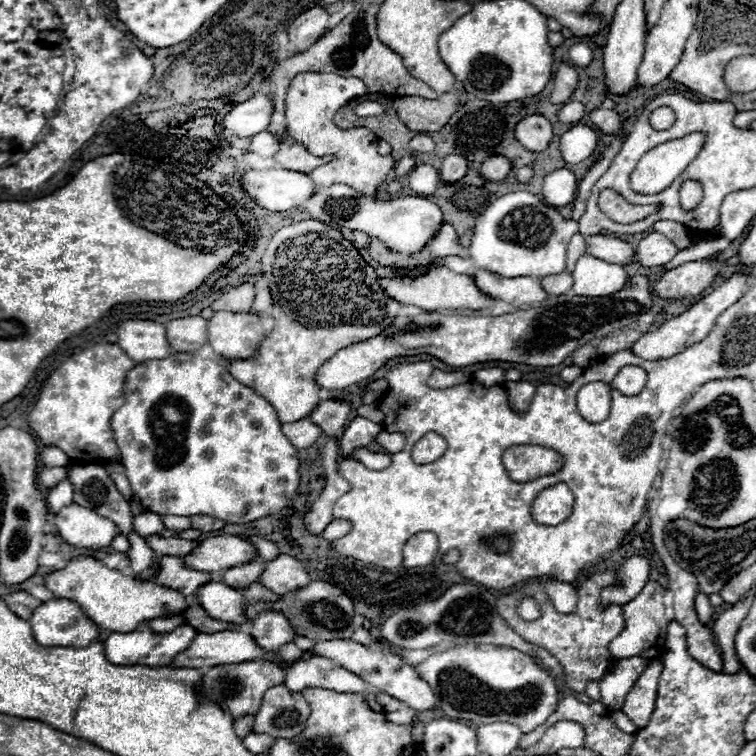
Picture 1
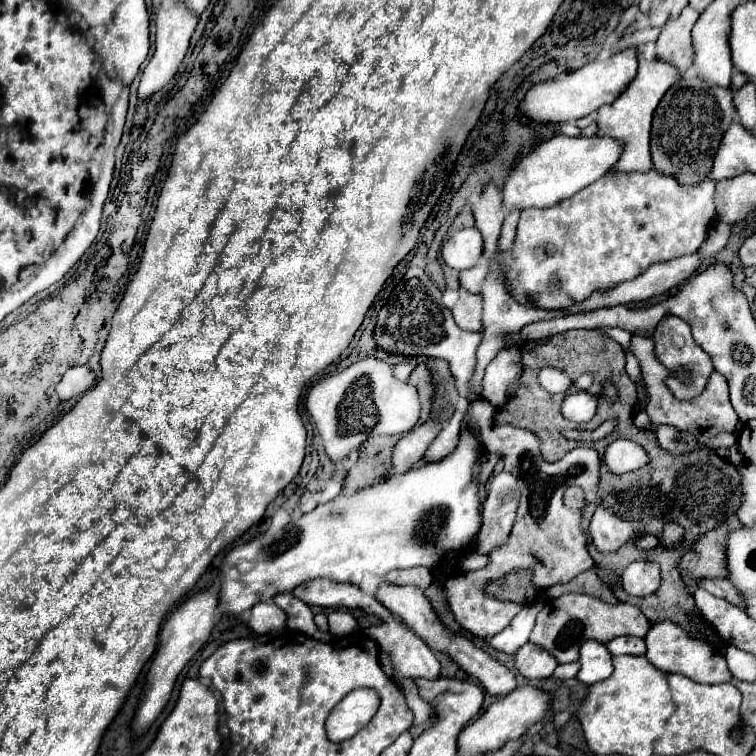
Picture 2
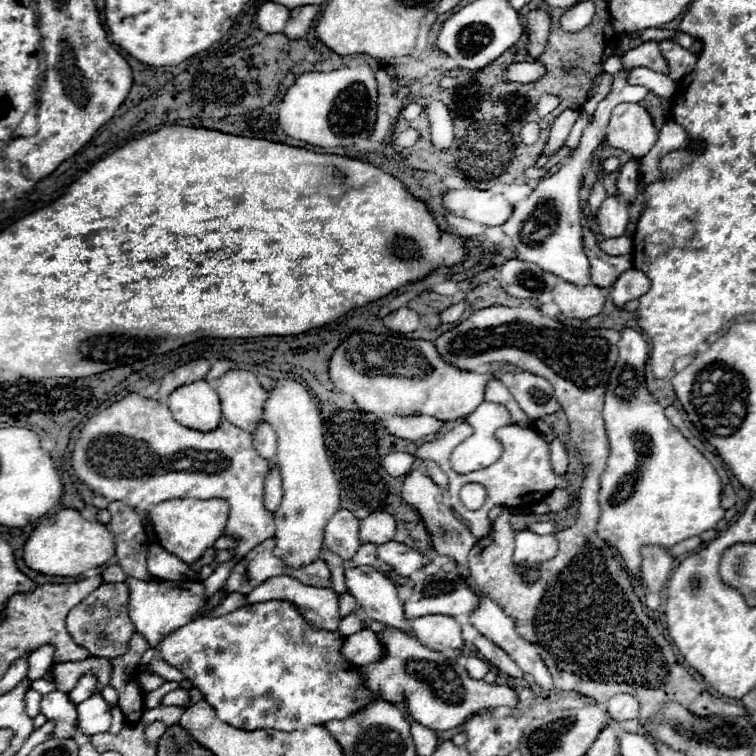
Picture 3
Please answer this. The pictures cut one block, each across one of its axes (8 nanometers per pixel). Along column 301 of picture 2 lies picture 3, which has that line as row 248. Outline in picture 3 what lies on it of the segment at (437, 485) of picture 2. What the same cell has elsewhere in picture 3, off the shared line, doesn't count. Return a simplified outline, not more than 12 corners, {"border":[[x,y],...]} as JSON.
{"border":[[614,76],[578,150],[502,224],[518,258],[590,282],[580,186],[614,106],[646,88]]}

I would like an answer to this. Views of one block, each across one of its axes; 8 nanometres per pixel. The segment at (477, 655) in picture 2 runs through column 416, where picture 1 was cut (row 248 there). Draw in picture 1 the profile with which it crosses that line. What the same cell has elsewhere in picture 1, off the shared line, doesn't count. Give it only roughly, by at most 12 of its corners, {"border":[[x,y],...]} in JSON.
{"border":[[610,236],[586,238],[586,252],[612,264],[632,264],[634,246]]}

